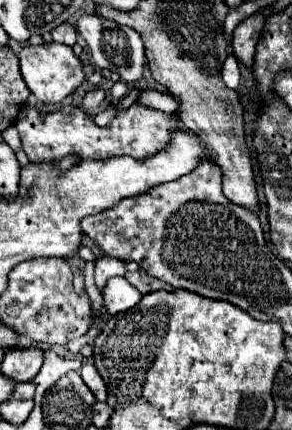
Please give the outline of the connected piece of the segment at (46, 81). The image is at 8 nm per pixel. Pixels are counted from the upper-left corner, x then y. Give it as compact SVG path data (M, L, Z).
M41 43L41 45L25 45L19 53L19 65L21 65L21 73L23 79L27 83L27 87L31 89L31 93L49 105L55 103L63 103L85 79L83 73L83 65L79 61L79 57L73 53L71 47L61 45L61 43Z

